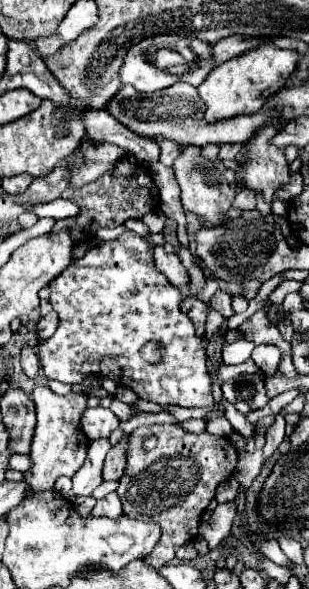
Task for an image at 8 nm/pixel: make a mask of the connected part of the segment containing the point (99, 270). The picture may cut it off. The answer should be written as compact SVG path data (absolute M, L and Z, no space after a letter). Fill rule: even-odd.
M126 231L116 241L88 249L82 259L72 261L72 265L68 265L68 269L64 269L64 273L60 273L48 287L50 303L60 319L56 333L38 347L40 365L48 379L76 385L88 375L100 375L130 387L140 399L148 399L158 405L214 407L210 373L206 369L206 341L194 333L192 321L180 311L184 297L156 269L152 245L146 243L144 237L136 235L134 231ZM148 341L156 341L164 347L164 361L152 365L140 357L140 347Z

